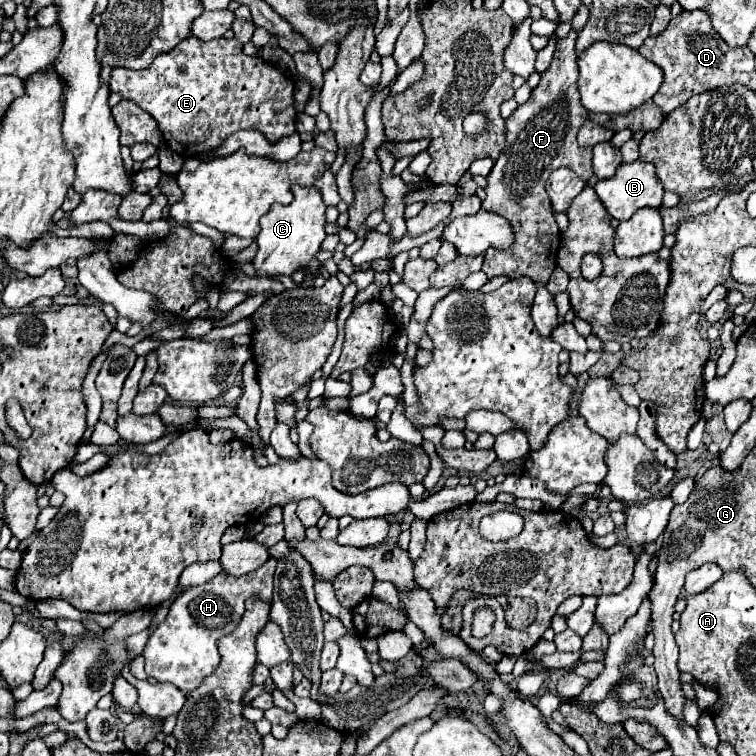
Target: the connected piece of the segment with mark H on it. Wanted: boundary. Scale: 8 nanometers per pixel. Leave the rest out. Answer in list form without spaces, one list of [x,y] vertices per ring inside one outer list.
[[[270,558],[262,568],[250,574],[230,576],[226,572],[220,572],[206,584],[186,590],[178,600],[174,600],[166,620],[154,630],[142,652],[142,656],[146,658],[146,674],[156,678],[158,682],[172,682],[182,692],[190,692],[194,686],[198,686],[208,674],[218,668],[222,656],[216,650],[216,642],[240,624],[244,602],[256,596],[264,604],[272,604],[274,570],[276,560]]]

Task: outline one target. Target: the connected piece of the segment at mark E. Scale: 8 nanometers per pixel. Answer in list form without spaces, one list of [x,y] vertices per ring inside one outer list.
[[[190,36],[174,50],[158,54],[158,58],[144,70],[114,68],[110,76],[110,90],[146,110],[158,122],[164,142],[174,152],[182,154],[182,158],[194,158],[206,150],[218,148],[230,134],[234,134],[234,130],[260,130],[266,138],[270,138],[270,142],[296,132],[298,112],[294,108],[294,82],[282,74],[282,70],[262,62],[260,56],[246,56],[236,38],[216,38],[204,42]]]

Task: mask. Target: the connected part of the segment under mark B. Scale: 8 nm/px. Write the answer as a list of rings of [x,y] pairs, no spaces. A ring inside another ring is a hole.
[[[636,160],[632,164],[620,164],[616,170],[616,176],[608,178],[608,180],[600,180],[594,186],[594,190],[596,190],[598,198],[602,200],[602,204],[606,206],[608,214],[616,220],[630,220],[636,210],[646,208],[646,206],[660,208],[662,196],[664,196],[662,182],[658,180],[654,166],[650,162],[642,162],[642,160]]]

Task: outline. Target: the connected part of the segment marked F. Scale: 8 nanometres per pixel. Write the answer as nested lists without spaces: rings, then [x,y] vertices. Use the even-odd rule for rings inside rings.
[[[572,30],[568,38],[558,40],[554,62],[542,74],[540,84],[532,90],[528,102],[520,104],[516,112],[506,120],[508,136],[506,150],[496,160],[492,172],[488,174],[486,198],[482,208],[504,214],[512,222],[516,232],[516,242],[510,250],[488,250],[484,254],[484,266],[488,278],[508,276],[520,278],[528,276],[536,284],[546,284],[556,268],[556,254],[560,246],[560,230],[554,218],[552,200],[546,194],[546,180],[556,168],[570,168],[584,182],[592,176],[592,148],[578,146],[576,134],[588,118],[588,110],[580,104],[578,94],[578,64],[574,54],[576,32]]]

